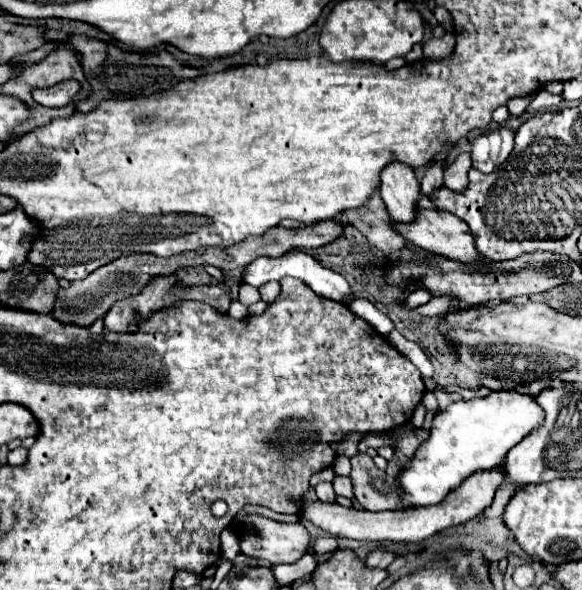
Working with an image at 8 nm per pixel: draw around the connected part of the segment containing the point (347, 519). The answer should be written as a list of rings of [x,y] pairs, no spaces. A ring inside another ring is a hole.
[[[494,467],[486,471],[476,471],[470,477],[466,477],[456,489],[444,497],[438,505],[430,507],[412,507],[412,509],[398,509],[398,511],[380,511],[372,513],[366,509],[356,507],[342,507],[338,503],[324,503],[324,501],[308,501],[298,499],[294,501],[300,509],[300,517],[310,521],[312,525],[320,527],[322,531],[334,535],[334,537],[346,537],[346,539],[358,539],[358,541],[394,541],[394,543],[422,543],[436,535],[442,529],[462,525],[478,515],[484,513],[484,509],[492,503],[494,491],[502,485],[506,477],[504,467]]]

